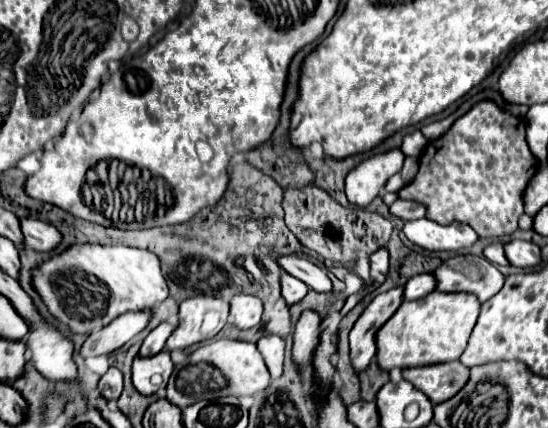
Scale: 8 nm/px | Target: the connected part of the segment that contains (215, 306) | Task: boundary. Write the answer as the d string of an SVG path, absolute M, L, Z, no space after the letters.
M193 296L179 304L179 324L167 338L167 348L187 348L213 338L227 322L229 304L213 296Z

